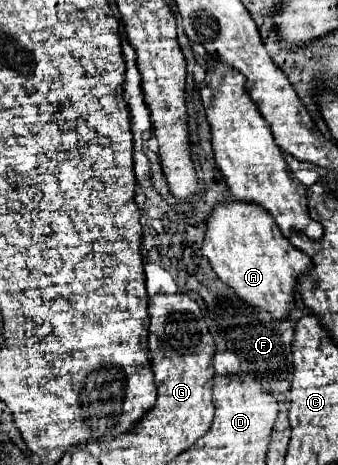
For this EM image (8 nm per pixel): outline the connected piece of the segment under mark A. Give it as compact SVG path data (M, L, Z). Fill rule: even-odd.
M224 201L214 207L202 245L202 255L210 261L218 279L226 283L248 305L284 321L294 303L298 277L312 269L312 259L282 237L274 219L258 205L244 201Z

